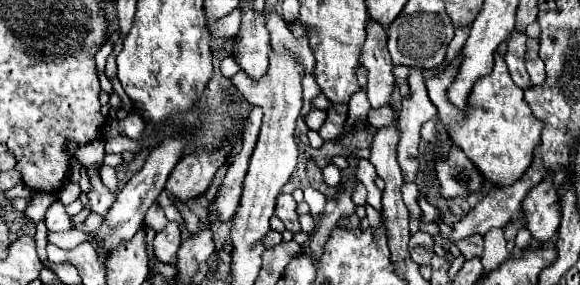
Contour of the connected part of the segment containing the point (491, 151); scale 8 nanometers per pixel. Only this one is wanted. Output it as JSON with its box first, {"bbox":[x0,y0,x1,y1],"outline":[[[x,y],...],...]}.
{"bbox":[426,55,544,185],"outline":[[[496,55],[492,73],[474,83],[474,89],[468,97],[468,115],[460,113],[444,97],[444,89],[448,87],[444,83],[444,77],[456,75],[458,61],[460,57],[456,57],[456,61],[438,77],[426,81],[430,101],[436,105],[444,125],[446,109],[454,109],[454,125],[450,127],[452,141],[470,157],[470,161],[474,161],[474,165],[478,165],[482,177],[486,177],[486,181],[490,181],[492,185],[512,185],[530,167],[530,161],[534,159],[534,149],[540,145],[540,131],[544,125],[534,117],[534,113],[530,113],[530,107],[524,101],[524,91],[514,85],[500,55]]]}

